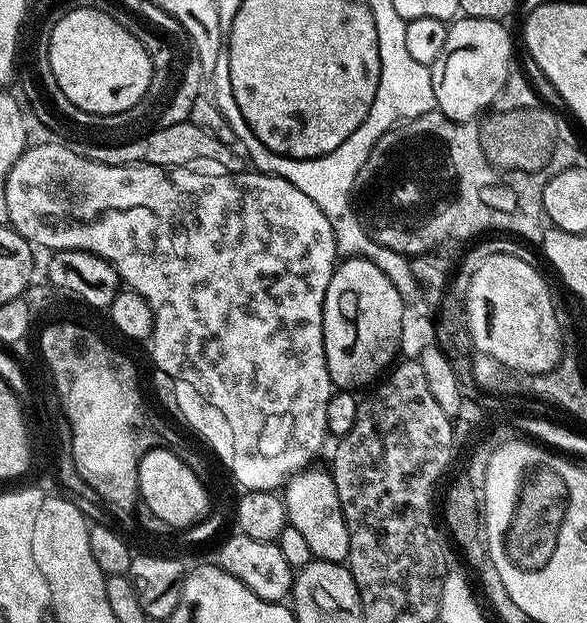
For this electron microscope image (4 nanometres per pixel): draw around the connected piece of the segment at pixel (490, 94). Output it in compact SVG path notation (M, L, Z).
M459 16L448 25L447 35L445 36L445 44L441 47L441 56L437 56L437 60L429 68L431 71L431 79L433 80L433 96L435 97L435 105L439 113L444 114L453 122L464 122L470 118L477 118L484 113L492 105L491 101L498 96L503 90L503 85L507 82L507 73L510 72L511 66L513 70L513 58L511 62L511 38L507 35L507 30L502 21L494 22L493 20L485 20L484 18L469 18L466 16Z

